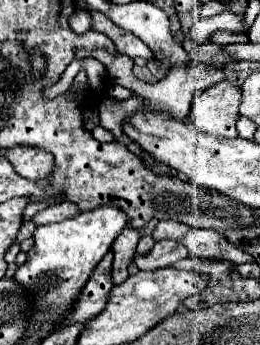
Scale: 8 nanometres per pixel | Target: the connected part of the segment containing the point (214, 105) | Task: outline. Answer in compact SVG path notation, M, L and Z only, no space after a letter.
M223 80L197 94L191 108L191 122L205 134L219 138L237 138L235 122L239 118L241 88Z

